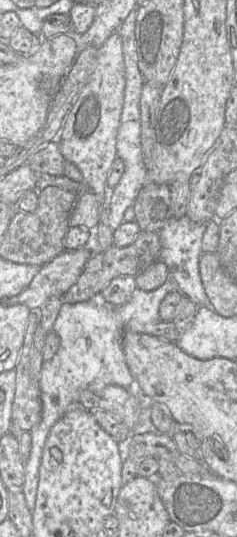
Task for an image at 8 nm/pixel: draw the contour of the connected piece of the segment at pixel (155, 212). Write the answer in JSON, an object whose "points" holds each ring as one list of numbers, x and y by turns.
{"points":[[146,184,133,204,140,230,159,232,173,217,169,184]]}

